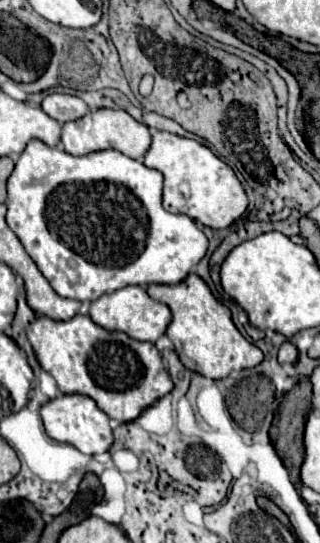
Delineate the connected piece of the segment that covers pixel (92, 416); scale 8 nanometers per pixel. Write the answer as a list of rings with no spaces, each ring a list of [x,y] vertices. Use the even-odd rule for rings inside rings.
[[[69,393],[69,395],[63,395],[63,397],[55,397],[55,399],[47,401],[45,405],[41,405],[39,415],[41,415],[45,431],[47,431],[47,435],[51,439],[61,441],[61,443],[69,443],[69,445],[77,447],[85,455],[103,453],[113,443],[113,437],[111,437],[113,433],[111,433],[111,427],[109,427],[109,417],[87,395]]]

